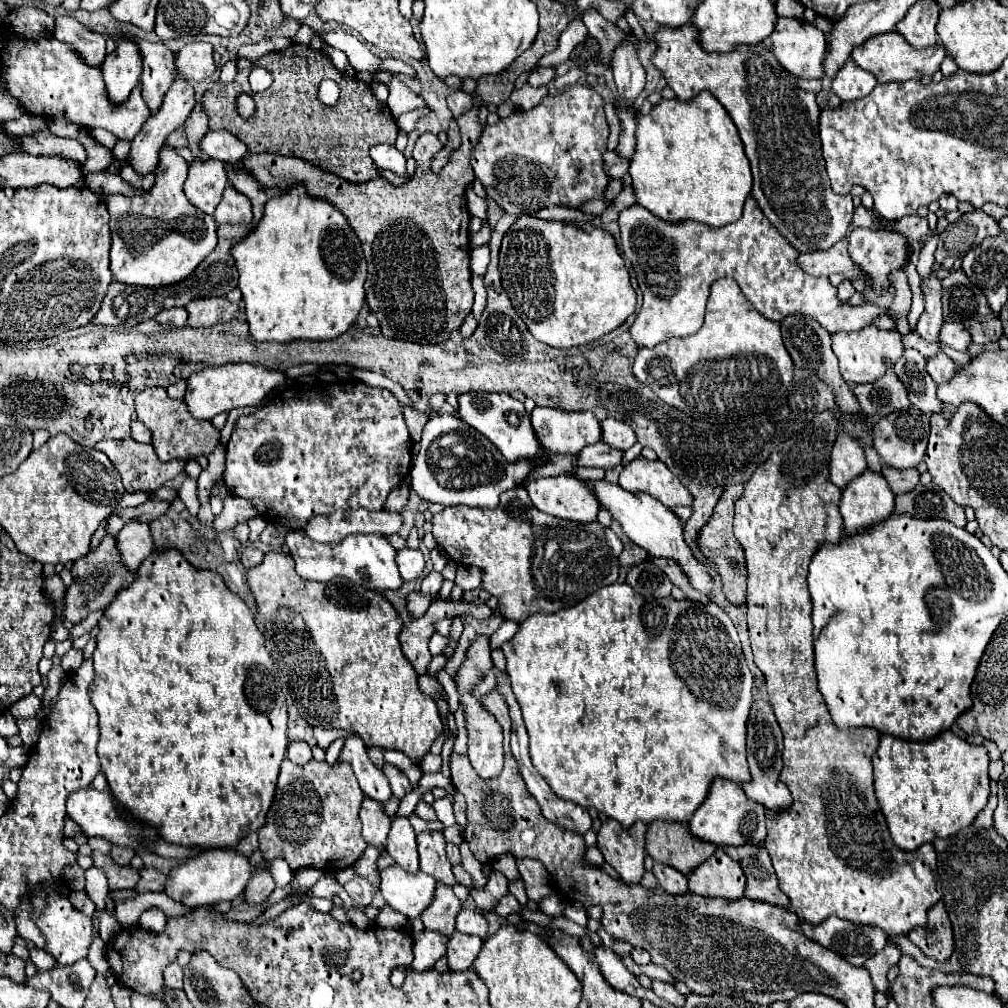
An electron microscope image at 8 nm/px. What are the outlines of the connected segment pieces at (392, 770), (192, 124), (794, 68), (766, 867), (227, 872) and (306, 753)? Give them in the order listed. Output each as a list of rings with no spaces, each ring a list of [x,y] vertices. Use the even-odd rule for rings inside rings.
[[[385,763],[383,773],[387,775],[387,779],[389,779],[389,783],[391,783],[391,789],[393,789],[393,795],[395,795],[395,797],[403,799],[403,797],[411,791],[411,783],[409,783],[407,775],[405,775],[401,769],[397,769],[395,765]]]
[[[201,103],[195,105],[193,113],[189,115],[189,119],[187,119],[187,123],[185,123],[183,127],[185,127],[187,135],[189,135],[189,149],[193,151],[193,157],[197,157],[197,159],[207,159],[207,157],[199,151],[199,141],[201,141],[201,137],[209,131],[209,127],[207,127],[207,115],[205,115]]]
[[[779,17],[773,33],[763,43],[791,75],[801,77],[801,79],[823,79],[823,75],[825,75],[823,73],[823,59],[825,59],[827,41],[825,41],[825,35],[817,27],[813,27],[805,21]]]
[[[763,847],[759,849],[759,855],[751,859],[741,859],[741,867],[747,877],[745,897],[755,899],[755,901],[765,901],[771,905],[779,905],[779,907],[789,907],[789,897],[781,893],[781,889],[777,887],[777,875]]]
[[[207,849],[205,853],[201,853],[193,859],[187,859],[187,863],[183,863],[171,871],[165,893],[171,899],[175,899],[187,907],[201,907],[201,905],[215,905],[221,901],[233,901],[235,897],[239,897],[243,893],[249,879],[257,871],[267,871],[275,879],[277,887],[287,887],[289,881],[293,879],[293,871],[283,857],[275,857],[273,861],[261,861],[259,865],[251,865],[249,857],[245,857],[233,849]]]
[[[291,739],[289,745],[287,745],[287,759],[303,765],[311,759],[311,747],[301,739]]]

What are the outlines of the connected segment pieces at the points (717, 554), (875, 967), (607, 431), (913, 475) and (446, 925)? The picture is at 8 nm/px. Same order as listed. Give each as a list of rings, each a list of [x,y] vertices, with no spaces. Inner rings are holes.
[[[737,483],[731,487],[725,487],[719,503],[715,505],[715,511],[711,515],[711,519],[699,529],[697,535],[697,549],[703,553],[705,561],[709,565],[715,567],[715,571],[721,575],[721,583],[723,583],[723,593],[727,597],[727,601],[735,603],[735,605],[745,605],[745,595],[747,595],[747,571],[745,571],[745,561],[743,561],[743,549],[739,545],[739,541],[733,535],[733,517],[735,517],[735,501],[743,495],[745,485]]]
[[[887,943],[883,951],[875,953],[871,959],[865,961],[863,967],[869,971],[877,991],[887,993],[887,971],[889,971],[891,965],[895,965],[899,961],[899,957],[901,957],[899,949],[895,945],[891,945],[891,943]]]
[[[605,419],[601,421],[601,429],[603,429],[603,441],[611,447],[617,449],[629,449],[637,439],[631,427],[627,427],[627,423],[619,423],[619,419]]]
[[[883,465],[881,473],[887,479],[887,483],[889,483],[889,487],[893,489],[895,495],[909,493],[909,491],[913,491],[919,485],[919,471],[917,469],[901,471],[901,469],[893,469],[889,465]]]
[[[437,883],[435,897],[431,905],[419,915],[419,919],[423,921],[425,929],[439,931],[449,937],[451,931],[455,931],[455,917],[459,915],[459,911],[461,911],[461,901],[453,893],[453,889],[443,883]]]

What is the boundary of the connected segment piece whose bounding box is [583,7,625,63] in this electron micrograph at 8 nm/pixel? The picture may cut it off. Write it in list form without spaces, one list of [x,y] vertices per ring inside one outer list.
[[[589,7],[583,11],[583,23],[589,29],[589,33],[601,43],[601,61],[609,61],[613,49],[625,39],[625,33],[611,21],[607,21],[595,7]]]

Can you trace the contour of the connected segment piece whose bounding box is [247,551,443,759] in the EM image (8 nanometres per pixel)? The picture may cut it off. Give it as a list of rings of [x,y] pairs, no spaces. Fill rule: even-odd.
[[[269,551],[261,565],[247,571],[247,583],[255,595],[259,613],[265,617],[265,641],[281,671],[283,691],[287,689],[299,715],[311,727],[351,729],[365,745],[397,749],[409,759],[421,759],[429,751],[443,729],[439,709],[437,703],[419,689],[417,671],[403,655],[399,643],[403,619],[383,595],[347,579],[333,579],[329,583],[303,581],[295,571],[293,557],[283,551]]]

